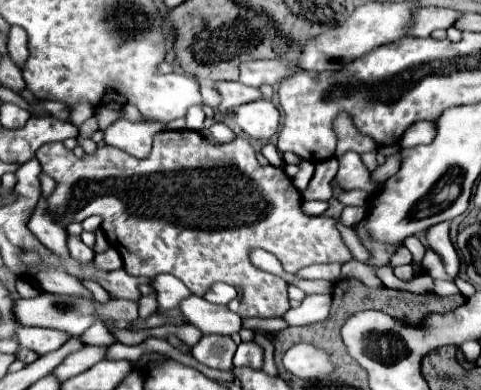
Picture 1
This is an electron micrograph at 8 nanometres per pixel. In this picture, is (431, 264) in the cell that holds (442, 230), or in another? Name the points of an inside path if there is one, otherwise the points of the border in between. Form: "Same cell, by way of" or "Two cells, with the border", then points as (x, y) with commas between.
Two cells, with the border (427, 246), (441, 257), (447, 275), (454, 280)

